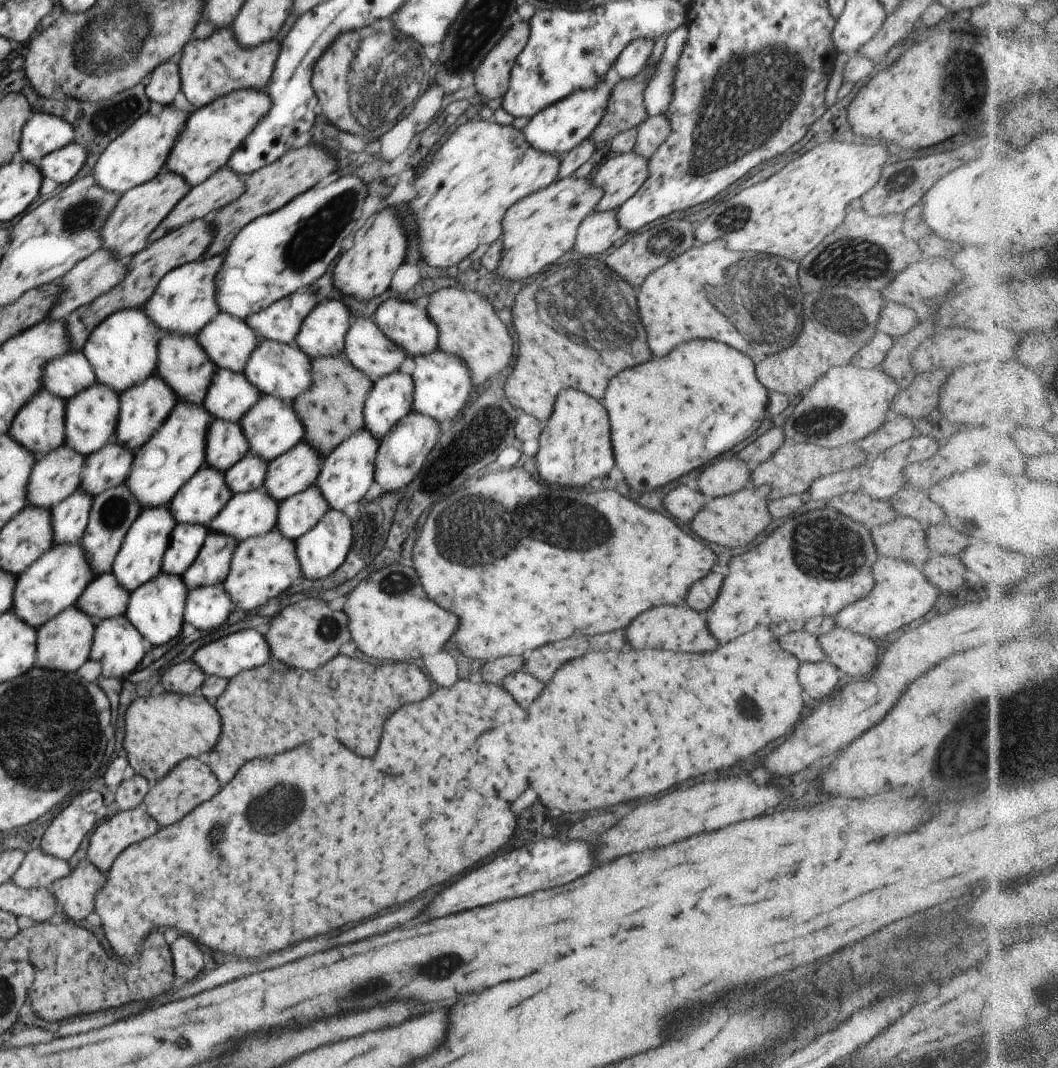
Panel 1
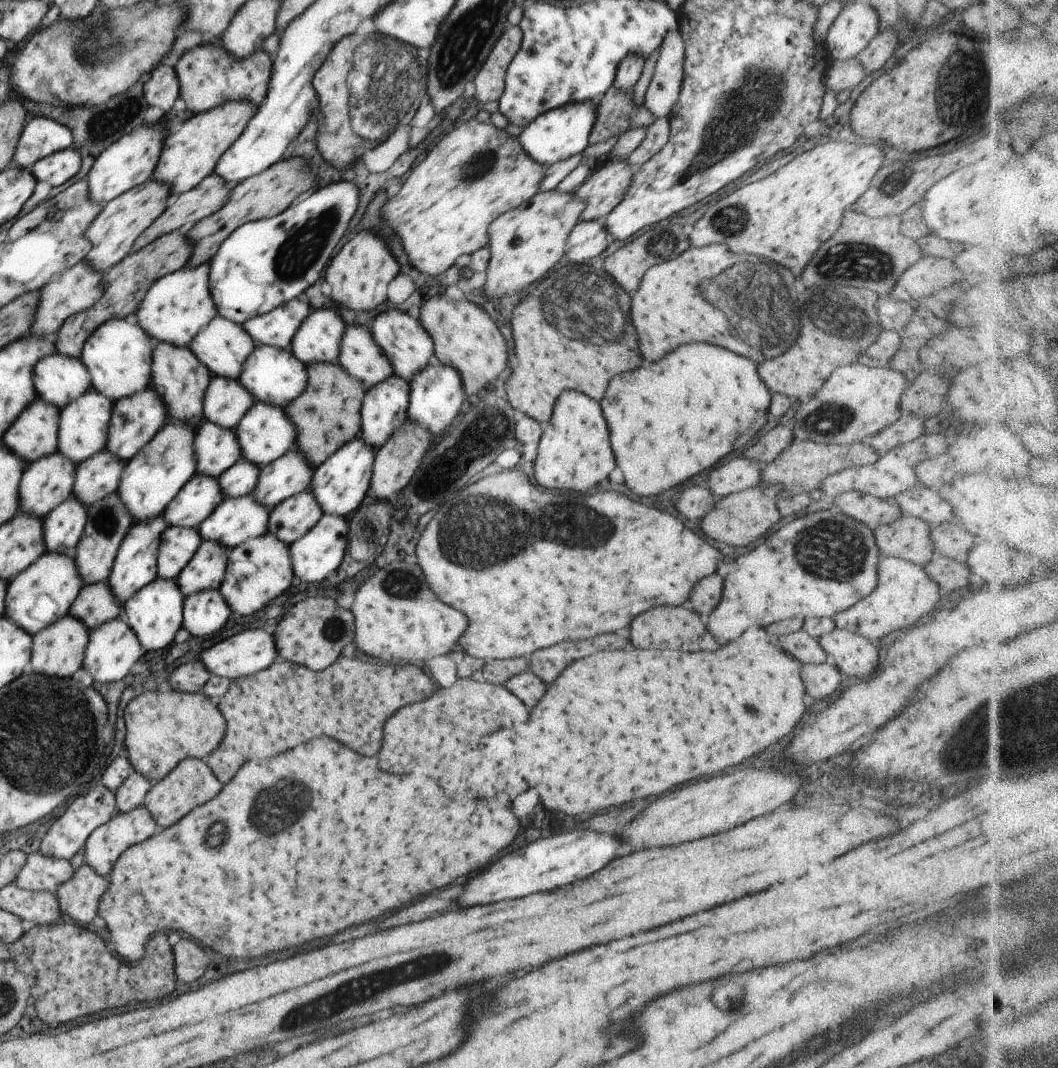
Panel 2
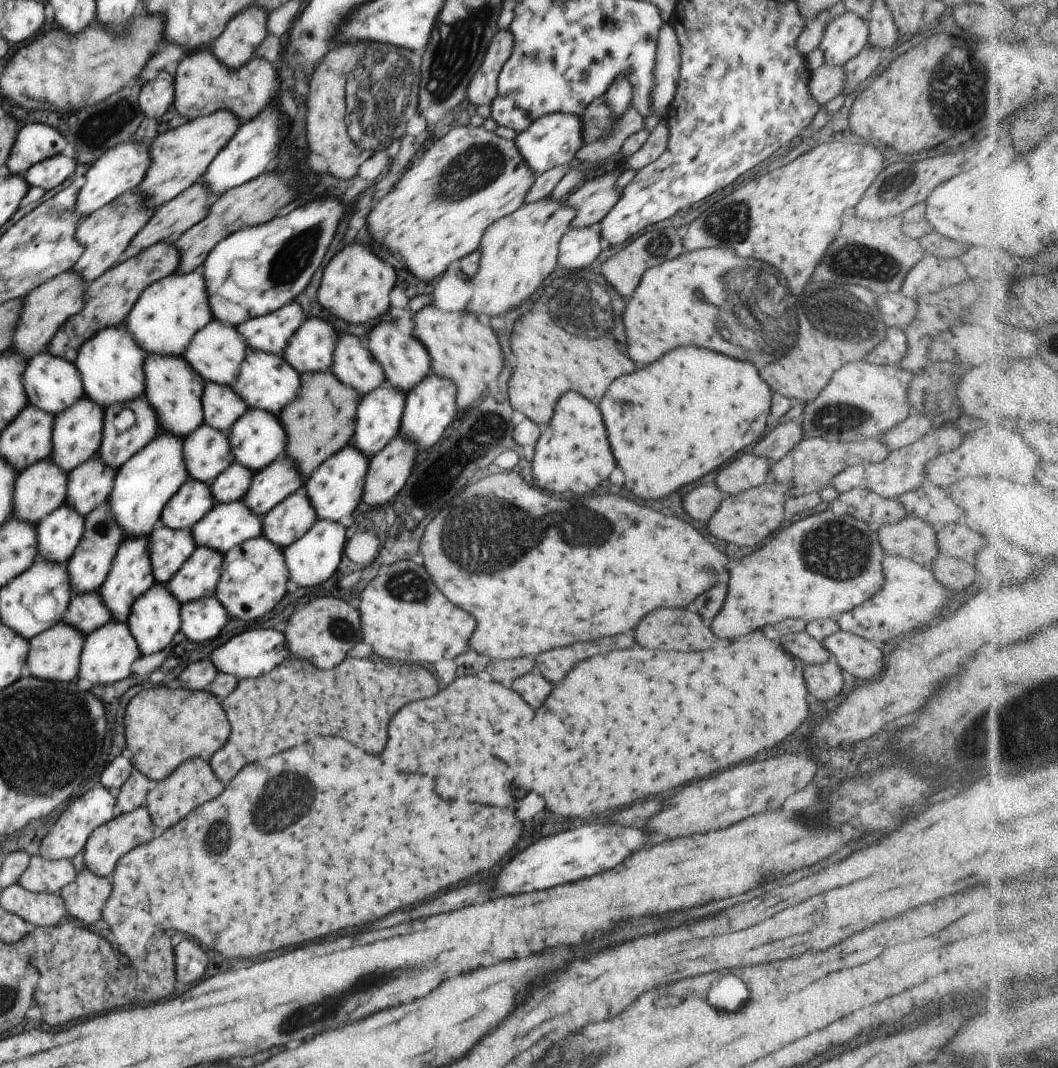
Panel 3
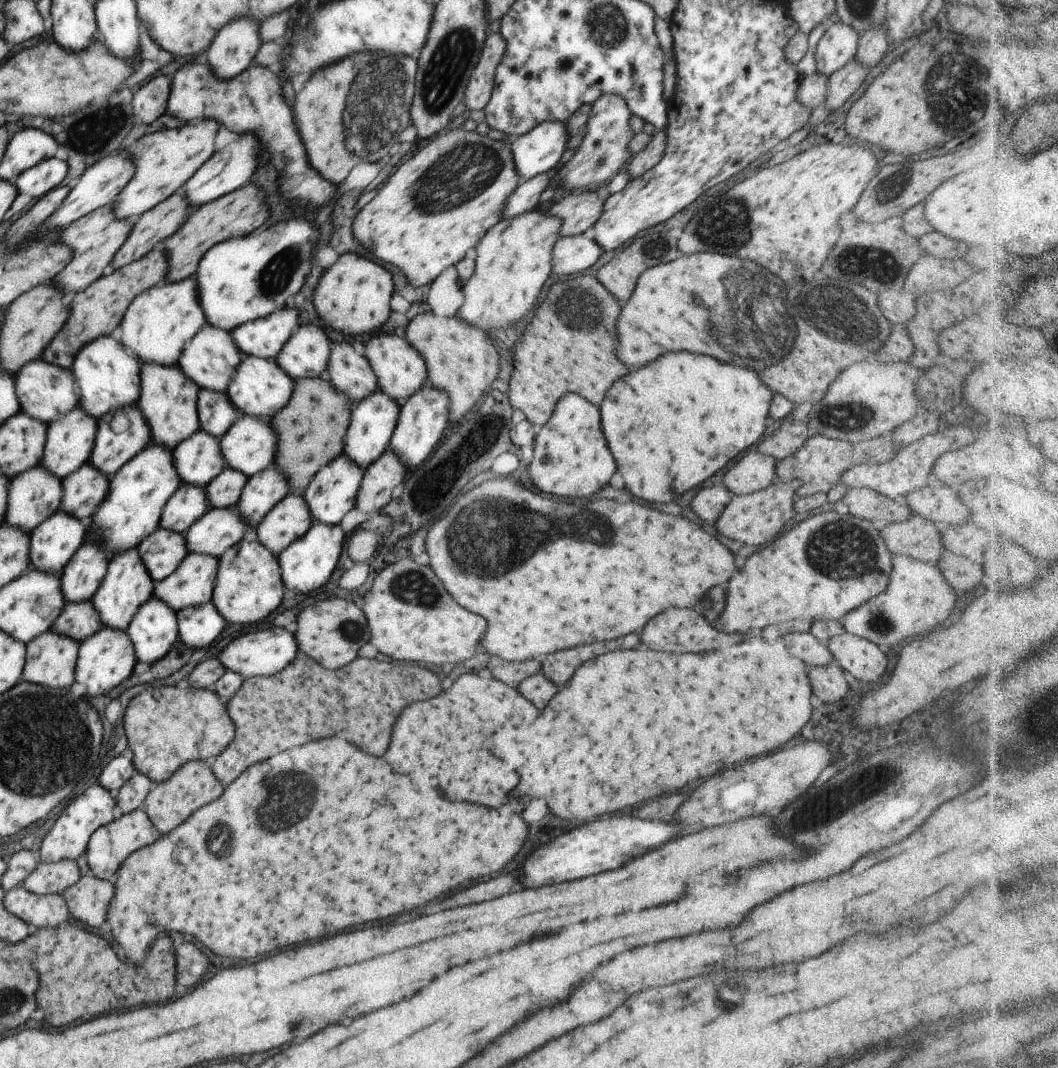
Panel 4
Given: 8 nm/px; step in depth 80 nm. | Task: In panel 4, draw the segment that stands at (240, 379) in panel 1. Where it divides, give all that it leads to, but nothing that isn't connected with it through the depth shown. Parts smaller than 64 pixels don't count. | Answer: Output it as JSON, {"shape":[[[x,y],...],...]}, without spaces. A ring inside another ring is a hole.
{"shape":[[[202,389],[197,403],[200,429],[219,439],[242,416],[226,392]]]}

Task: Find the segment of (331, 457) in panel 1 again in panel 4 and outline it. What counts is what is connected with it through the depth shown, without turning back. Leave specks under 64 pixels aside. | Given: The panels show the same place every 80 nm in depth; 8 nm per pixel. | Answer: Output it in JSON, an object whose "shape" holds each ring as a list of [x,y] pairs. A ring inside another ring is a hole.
{"shape":[[[342,453],[320,468],[310,479],[303,494],[310,507],[313,522],[339,525],[342,518],[355,508],[356,495],[364,473],[365,470],[346,453]]]}

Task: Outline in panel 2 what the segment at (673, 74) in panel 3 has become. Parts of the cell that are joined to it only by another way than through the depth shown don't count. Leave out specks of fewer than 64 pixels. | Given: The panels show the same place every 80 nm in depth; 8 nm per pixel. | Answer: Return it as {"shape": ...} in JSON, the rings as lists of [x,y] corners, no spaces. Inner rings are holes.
{"shape":[[[678,29],[667,32],[643,101],[656,119],[669,117],[671,108],[679,99],[684,57],[685,42],[681,32]]]}

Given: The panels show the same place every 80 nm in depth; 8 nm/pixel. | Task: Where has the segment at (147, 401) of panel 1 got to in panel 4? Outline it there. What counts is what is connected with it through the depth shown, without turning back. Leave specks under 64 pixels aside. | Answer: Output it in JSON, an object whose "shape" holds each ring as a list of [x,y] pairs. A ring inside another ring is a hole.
{"shape":[[[136,404],[124,407],[122,410],[130,420],[130,430],[116,434],[110,427],[115,411],[102,415],[100,422],[97,422],[100,428],[97,428],[98,434],[95,436],[89,458],[89,463],[109,478],[114,476],[133,456],[144,450],[152,438],[150,426],[146,424],[146,418],[142,416]]]}

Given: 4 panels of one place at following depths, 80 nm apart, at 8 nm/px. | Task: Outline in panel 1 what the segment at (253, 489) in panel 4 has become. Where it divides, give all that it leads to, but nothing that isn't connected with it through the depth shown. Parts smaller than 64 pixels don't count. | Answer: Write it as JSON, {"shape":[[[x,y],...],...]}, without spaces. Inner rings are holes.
{"shape":[[[302,440],[267,466],[266,492],[282,502],[316,484],[324,456],[308,441]]]}

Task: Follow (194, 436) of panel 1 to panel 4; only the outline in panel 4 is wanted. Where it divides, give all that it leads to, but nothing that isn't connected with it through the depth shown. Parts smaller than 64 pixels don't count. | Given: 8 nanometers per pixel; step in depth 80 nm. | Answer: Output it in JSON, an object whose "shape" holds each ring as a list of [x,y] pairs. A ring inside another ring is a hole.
{"shape":[[[152,444],[133,456],[110,478],[109,489],[96,512],[86,521],[86,535],[98,537],[112,558],[120,551],[137,547],[159,527],[164,505],[183,483],[175,467],[173,450]]]}

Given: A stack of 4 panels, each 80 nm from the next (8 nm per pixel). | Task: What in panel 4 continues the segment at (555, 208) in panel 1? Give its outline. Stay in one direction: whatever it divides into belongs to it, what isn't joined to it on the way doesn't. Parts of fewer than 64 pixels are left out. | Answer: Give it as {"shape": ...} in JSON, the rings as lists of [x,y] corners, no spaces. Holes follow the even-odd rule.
{"shape":[[[548,205],[539,206],[528,212],[523,212],[521,215],[512,217],[511,219],[502,219],[498,224],[495,224],[485,232],[485,235],[480,239],[480,242],[475,246],[476,258],[475,258],[475,269],[473,275],[464,283],[462,283],[463,291],[465,292],[464,304],[460,307],[459,312],[456,314],[461,319],[464,319],[466,322],[469,322],[471,325],[481,328],[483,331],[487,332],[489,335],[489,330],[492,328],[506,328],[509,324],[514,324],[518,322],[521,318],[524,318],[534,308],[544,284],[546,284],[546,279],[552,274],[553,266],[551,263],[553,255],[553,246],[555,242],[561,236],[561,226],[563,225],[563,220],[559,216],[549,215],[546,210],[548,210]]]}

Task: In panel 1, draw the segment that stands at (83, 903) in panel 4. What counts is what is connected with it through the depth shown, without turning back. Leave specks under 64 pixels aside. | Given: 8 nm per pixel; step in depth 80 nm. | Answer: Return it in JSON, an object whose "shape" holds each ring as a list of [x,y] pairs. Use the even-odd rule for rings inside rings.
{"shape":[[[87,858],[81,860],[77,867],[70,871],[68,876],[57,880],[50,886],[50,890],[58,904],[59,912],[68,920],[72,920],[75,923],[84,920],[90,912],[95,910],[96,893],[105,886],[106,879],[107,875],[100,872]]]}

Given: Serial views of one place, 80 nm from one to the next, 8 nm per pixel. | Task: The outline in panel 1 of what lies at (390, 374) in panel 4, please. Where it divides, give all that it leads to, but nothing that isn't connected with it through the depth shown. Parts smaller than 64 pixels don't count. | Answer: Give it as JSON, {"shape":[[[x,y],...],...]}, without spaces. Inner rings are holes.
{"shape":[[[391,295],[379,305],[373,317],[381,331],[393,343],[396,343],[397,347],[404,348],[407,357],[414,358],[416,355],[428,355],[429,352],[437,348],[439,339],[438,325],[430,318],[427,308],[419,308],[414,301],[405,299],[402,296]]]}

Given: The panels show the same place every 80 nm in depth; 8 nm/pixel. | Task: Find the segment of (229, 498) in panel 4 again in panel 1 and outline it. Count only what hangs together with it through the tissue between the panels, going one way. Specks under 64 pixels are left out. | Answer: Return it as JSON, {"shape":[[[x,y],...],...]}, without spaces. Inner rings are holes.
{"shape":[[[248,452],[232,468],[224,472],[225,481],[233,494],[247,493],[263,486],[268,462]]]}

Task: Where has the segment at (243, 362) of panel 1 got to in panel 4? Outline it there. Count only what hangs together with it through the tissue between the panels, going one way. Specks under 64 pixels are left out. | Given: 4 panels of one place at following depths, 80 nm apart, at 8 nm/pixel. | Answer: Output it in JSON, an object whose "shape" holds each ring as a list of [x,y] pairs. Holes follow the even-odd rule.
{"shape":[[[206,324],[196,336],[190,340],[178,359],[177,366],[187,374],[200,388],[216,392],[226,392],[228,385],[236,374],[236,369],[242,362],[243,354],[234,342],[230,332]]]}

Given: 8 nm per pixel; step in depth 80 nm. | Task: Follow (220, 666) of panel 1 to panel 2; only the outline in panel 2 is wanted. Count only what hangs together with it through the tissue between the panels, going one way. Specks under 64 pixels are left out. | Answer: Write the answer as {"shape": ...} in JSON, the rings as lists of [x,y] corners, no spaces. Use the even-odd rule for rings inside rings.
{"shape":[[[262,628],[254,630],[242,630],[234,632],[232,636],[224,636],[220,638],[222,642],[214,644],[212,648],[206,648],[204,652],[200,652],[199,659],[204,663],[204,666],[218,676],[226,676],[226,678],[238,678],[238,676],[246,676],[246,674],[256,674],[264,668],[268,668],[274,658],[276,658],[276,645],[273,639],[273,634],[269,634]]]}

